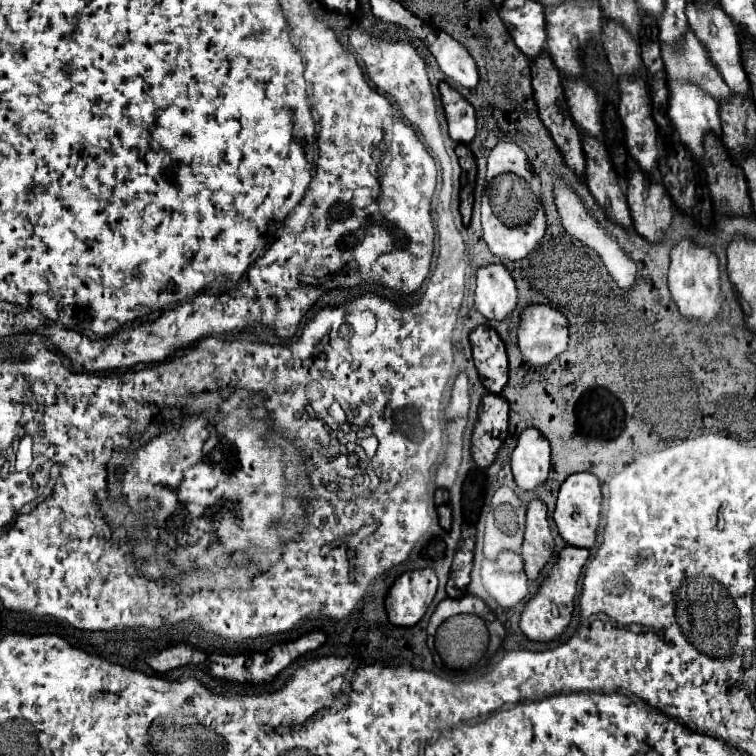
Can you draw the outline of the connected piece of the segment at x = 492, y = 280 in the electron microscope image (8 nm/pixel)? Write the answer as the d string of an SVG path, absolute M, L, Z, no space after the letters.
M489 264L477 270L475 308L487 320L505 320L517 306L515 280L503 264Z

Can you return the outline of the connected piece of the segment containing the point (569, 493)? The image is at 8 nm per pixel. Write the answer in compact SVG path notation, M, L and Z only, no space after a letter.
M579 472L571 474L559 490L557 508L555 508L555 524L563 540L571 546L579 548L591 548L597 540L597 528L599 528L599 516L601 516L601 484L591 472Z

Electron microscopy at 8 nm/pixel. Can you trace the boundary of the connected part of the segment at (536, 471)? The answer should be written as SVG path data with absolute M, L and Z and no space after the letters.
M527 428L519 436L511 454L511 470L521 490L531 492L545 484L551 470L551 448L537 428Z

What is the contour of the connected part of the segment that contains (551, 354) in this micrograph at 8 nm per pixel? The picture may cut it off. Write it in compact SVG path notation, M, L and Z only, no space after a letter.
M535 304L523 310L519 324L519 348L533 366L551 364L567 350L567 318L551 306Z

